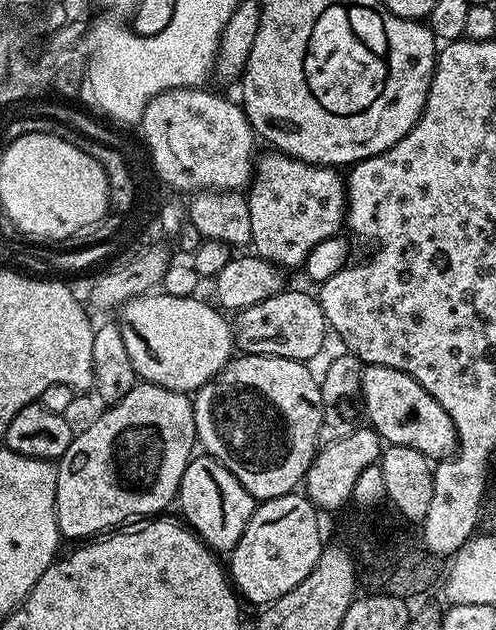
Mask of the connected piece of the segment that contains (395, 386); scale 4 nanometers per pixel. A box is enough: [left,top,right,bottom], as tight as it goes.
[359,366,457,461]

